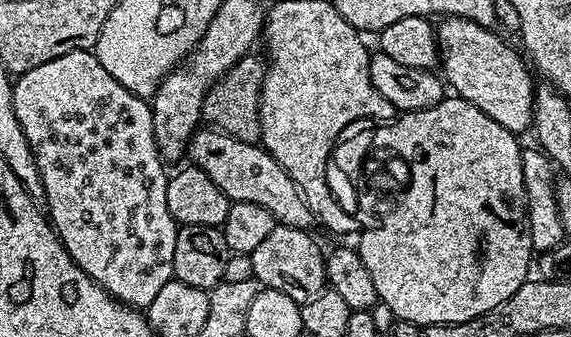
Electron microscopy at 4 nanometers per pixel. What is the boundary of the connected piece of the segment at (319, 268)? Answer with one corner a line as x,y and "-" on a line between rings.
275,225
267,238
249,254
254,277
267,290
279,290
284,296
292,296
299,304
316,300
322,290
327,289
326,259
324,250
314,243
313,233
297,230
291,226

